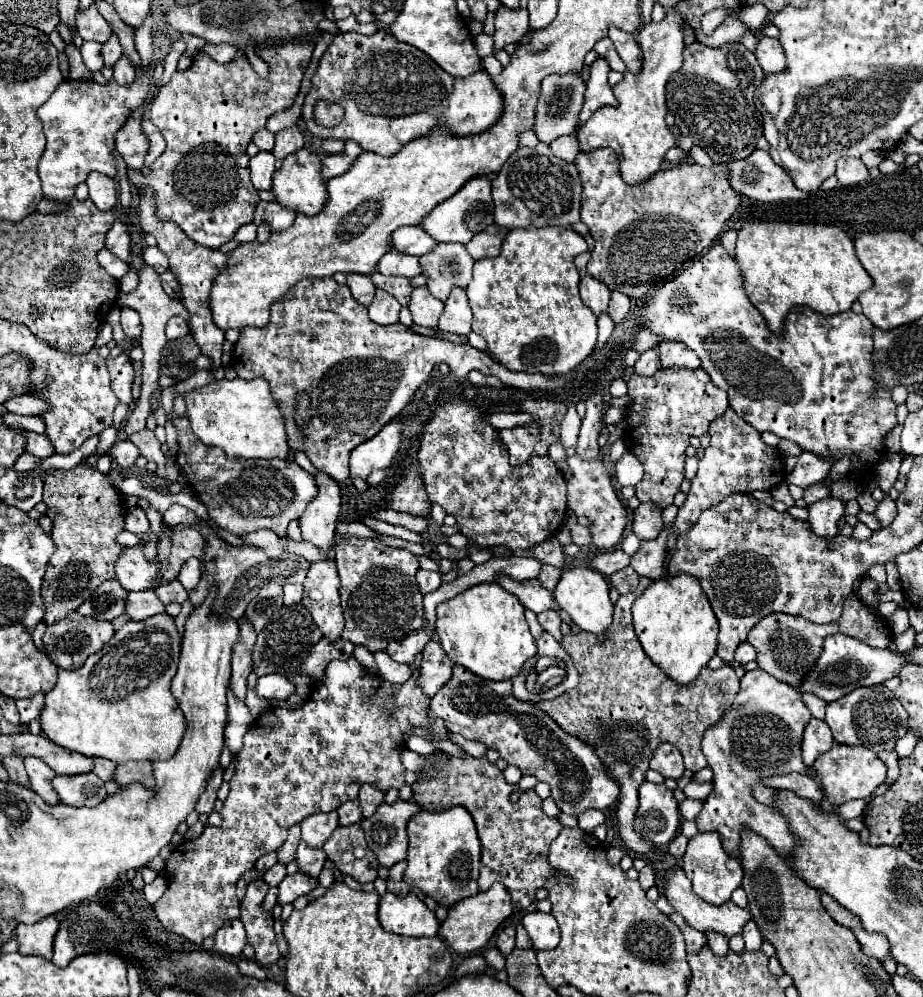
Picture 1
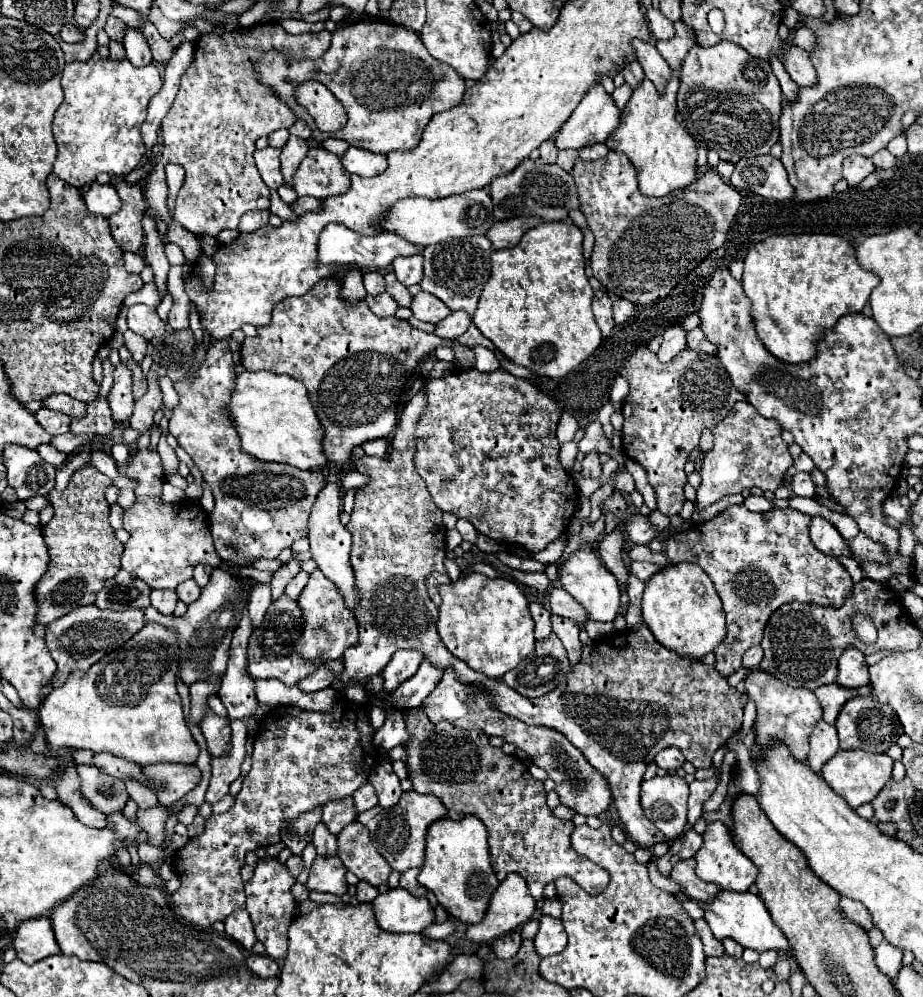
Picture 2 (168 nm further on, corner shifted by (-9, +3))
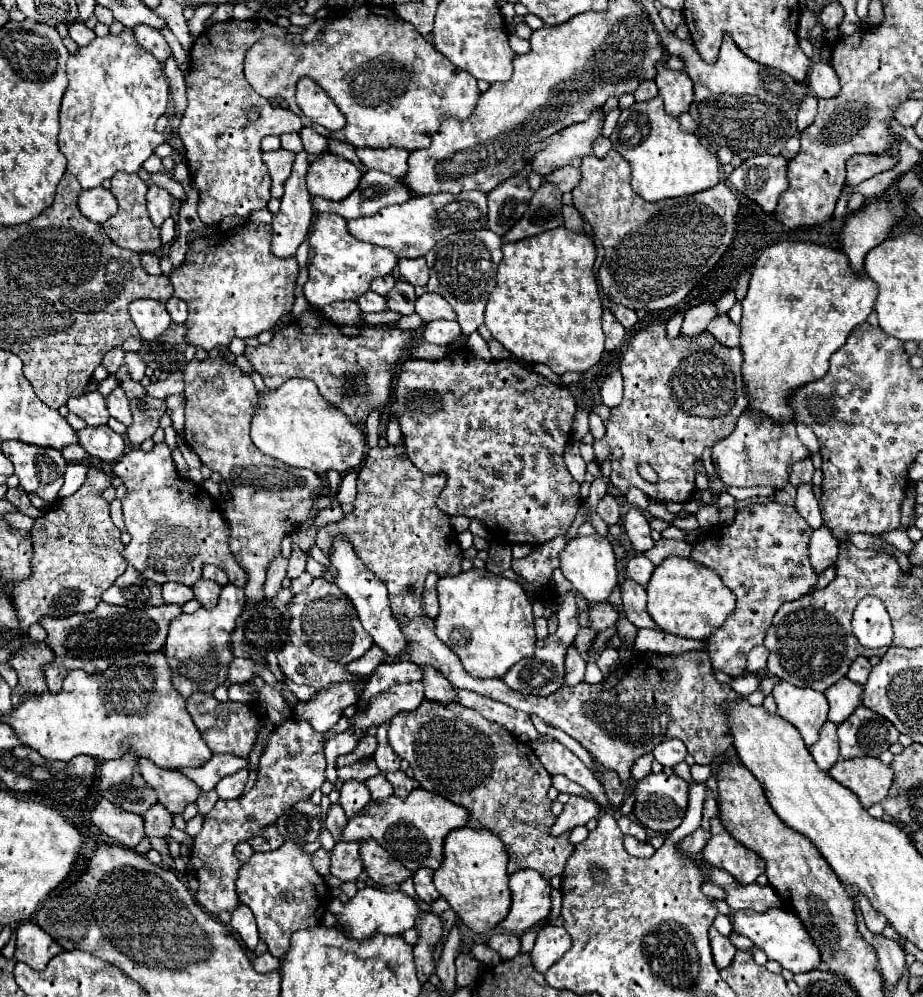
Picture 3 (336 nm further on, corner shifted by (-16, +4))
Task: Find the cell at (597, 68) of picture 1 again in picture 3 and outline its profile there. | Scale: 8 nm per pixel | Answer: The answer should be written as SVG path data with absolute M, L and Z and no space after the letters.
M602 108L594 110L586 122L564 128L552 142L544 142L536 154L532 154L532 162L528 162L528 172L538 172L546 176L562 166L578 168L582 158L592 154L592 142L602 134Z

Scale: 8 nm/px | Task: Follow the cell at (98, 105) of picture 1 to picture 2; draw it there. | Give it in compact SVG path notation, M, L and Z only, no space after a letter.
M95 53L85 63L65 65L61 77L65 99L55 111L55 119L53 119L53 137L57 141L57 151L59 151L53 165L53 173L77 189L91 183L99 173L109 173L109 175L131 173L139 165L141 157L145 157L147 153L143 147L139 127L147 117L147 103L161 89L161 83L163 83L161 73L153 63L149 67L133 67L127 59L123 61L101 59Z

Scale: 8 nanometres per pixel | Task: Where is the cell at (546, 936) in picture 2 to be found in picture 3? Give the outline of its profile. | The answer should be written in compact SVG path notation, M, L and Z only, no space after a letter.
M544 926L538 930L536 944L530 952L532 964L540 974L546 974L546 970L564 956L564 952L570 948L568 932L562 926Z

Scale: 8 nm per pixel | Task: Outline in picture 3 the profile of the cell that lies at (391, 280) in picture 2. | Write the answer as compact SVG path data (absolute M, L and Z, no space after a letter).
M398 280L396 286L390 290L390 294L386 296L386 302L388 302L388 310L398 312L400 316L412 314L414 312L414 302L416 302L414 286L408 284L406 280Z

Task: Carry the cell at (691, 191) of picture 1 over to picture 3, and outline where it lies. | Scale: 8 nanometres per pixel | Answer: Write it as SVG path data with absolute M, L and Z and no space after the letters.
M610 150L604 158L596 158L594 154L590 154L582 160L580 170L582 180L572 190L574 206L590 222L594 236L602 242L606 250L604 262L598 270L598 282L612 304L622 304L632 310L674 308L694 290L700 278L708 274L728 250L740 204L726 184L720 182L710 190L676 200L672 198L660 202L646 202L630 188L630 164L616 150Z

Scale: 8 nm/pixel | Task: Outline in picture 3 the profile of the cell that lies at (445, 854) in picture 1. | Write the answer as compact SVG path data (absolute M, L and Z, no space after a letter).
M460 828L452 830L446 836L444 862L434 872L434 884L442 894L442 898L448 900L456 916L472 932L488 932L508 916L512 896L508 888L506 864L508 864L508 854L504 850L504 844L492 832Z

